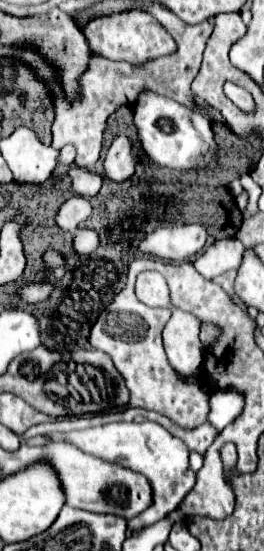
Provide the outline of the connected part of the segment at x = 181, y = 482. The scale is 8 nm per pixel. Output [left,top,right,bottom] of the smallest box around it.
[54,421,196,529]

